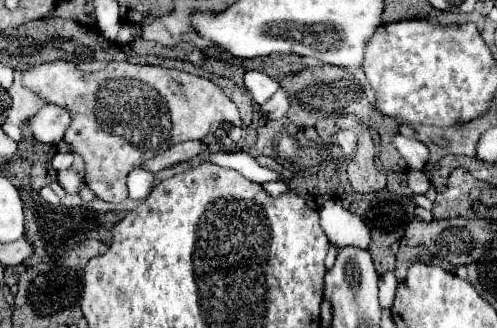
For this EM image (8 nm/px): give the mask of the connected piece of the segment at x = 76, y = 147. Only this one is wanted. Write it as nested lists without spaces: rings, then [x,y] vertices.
[[[49,61],[37,67],[29,67],[21,71],[23,87],[33,91],[37,97],[45,99],[47,103],[67,107],[71,111],[71,123],[63,135],[63,141],[71,147],[71,153],[79,153],[85,161],[87,173],[87,187],[103,201],[121,203],[127,199],[127,191],[123,191],[123,179],[127,173],[141,165],[143,161],[151,159],[155,153],[165,151],[171,143],[183,143],[191,139],[203,139],[215,125],[231,123],[241,127],[241,115],[237,105],[209,79],[197,77],[179,69],[165,69],[153,65],[133,65],[127,61],[111,61],[103,71],[87,73],[77,69],[75,63],[69,61]]]

